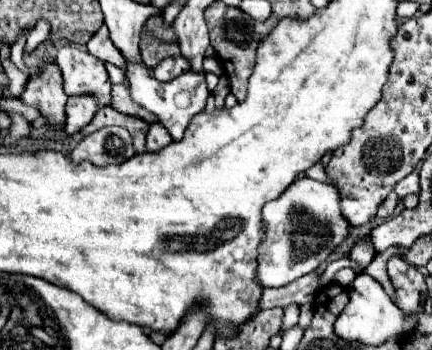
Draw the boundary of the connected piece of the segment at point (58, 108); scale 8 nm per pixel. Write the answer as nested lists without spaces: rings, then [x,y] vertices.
[[[41,58],[39,72],[29,74],[19,100],[23,104],[39,108],[53,128],[63,128],[67,94],[63,92],[61,70],[55,60]]]

